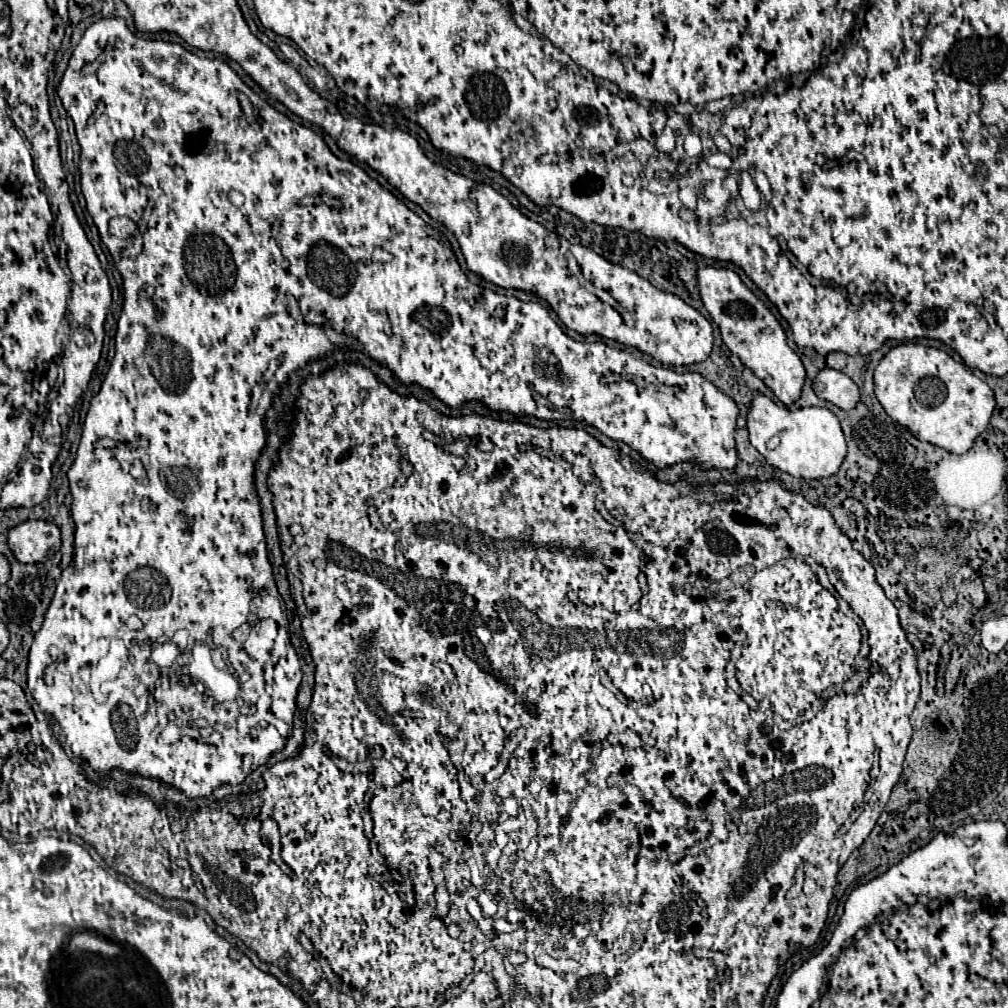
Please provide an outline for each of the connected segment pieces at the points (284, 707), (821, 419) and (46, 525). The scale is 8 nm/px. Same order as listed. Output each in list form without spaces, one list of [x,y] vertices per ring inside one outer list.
[[[290,645],[288,654],[282,656],[274,666],[274,694],[270,706],[270,712],[274,712],[274,716],[284,720],[286,724],[292,722],[296,710],[296,692],[300,680],[302,680],[300,662],[295,649]]]
[[[758,394],[748,410],[748,432],[750,444],[766,458],[768,464],[788,472],[796,478],[826,478],[832,476],[844,456],[846,440],[838,418],[828,408],[786,408],[776,404],[772,398]]]
[[[24,520],[10,528],[8,546],[12,554],[24,562],[44,562],[60,548],[60,530],[48,520]]]

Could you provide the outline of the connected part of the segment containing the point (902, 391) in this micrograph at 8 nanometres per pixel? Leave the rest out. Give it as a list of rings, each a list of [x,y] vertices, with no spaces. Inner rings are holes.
[[[898,344],[890,348],[890,352],[876,366],[874,394],[894,422],[908,428],[918,440],[946,448],[954,454],[964,454],[966,450],[970,450],[976,436],[986,430],[996,406],[994,392],[988,388],[986,382],[974,376],[964,364],[952,360],[946,352],[922,344]]]

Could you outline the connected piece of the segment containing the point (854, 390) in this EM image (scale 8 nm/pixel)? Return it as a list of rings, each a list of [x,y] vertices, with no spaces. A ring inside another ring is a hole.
[[[824,368],[812,382],[812,388],[818,398],[832,402],[842,410],[852,410],[860,400],[858,386],[840,370]]]

